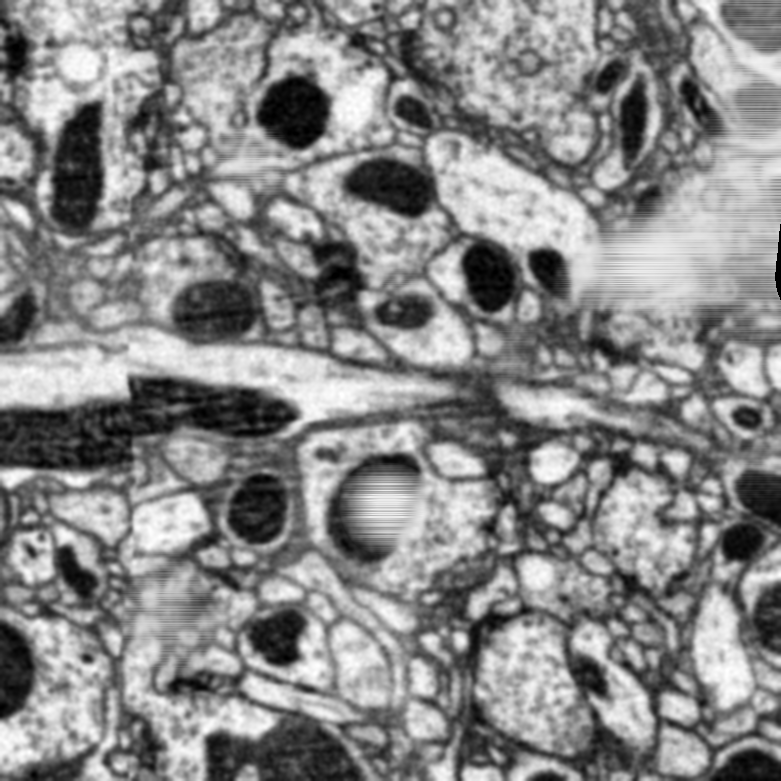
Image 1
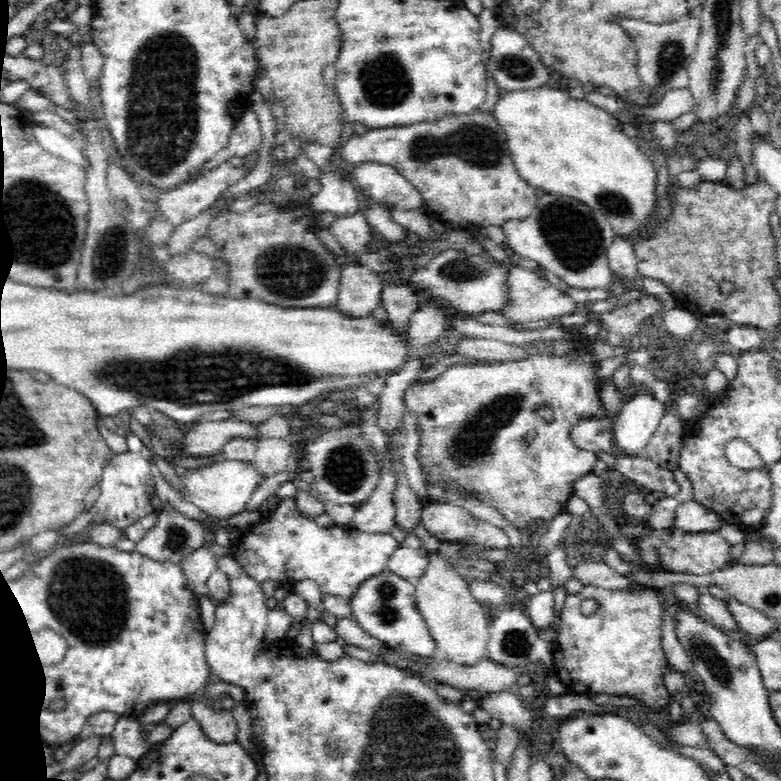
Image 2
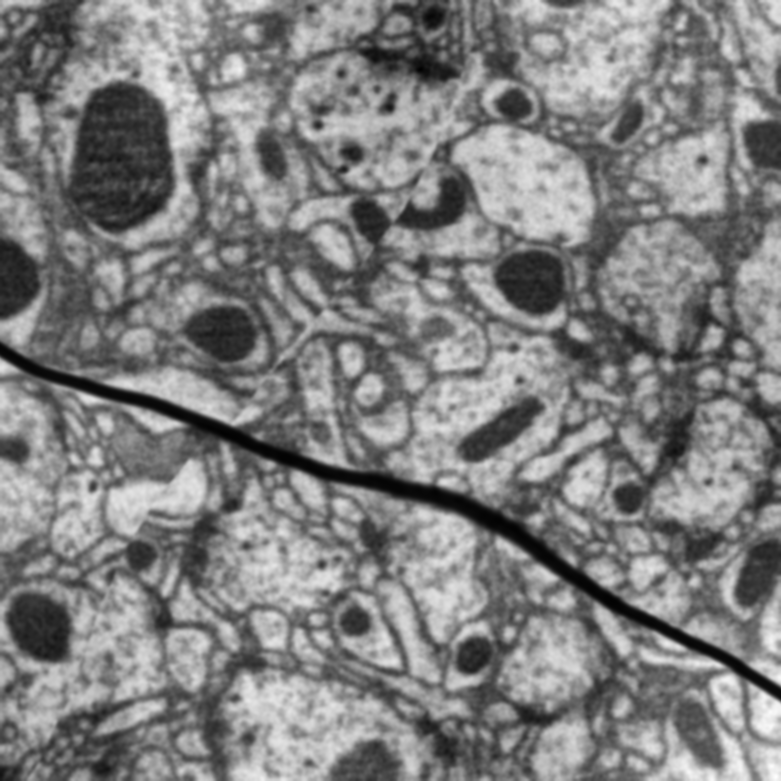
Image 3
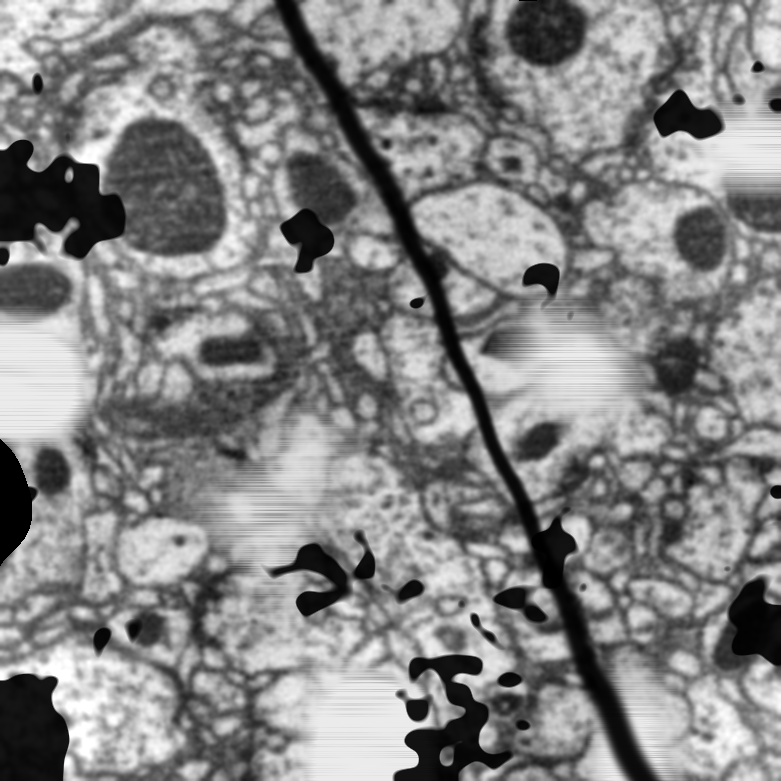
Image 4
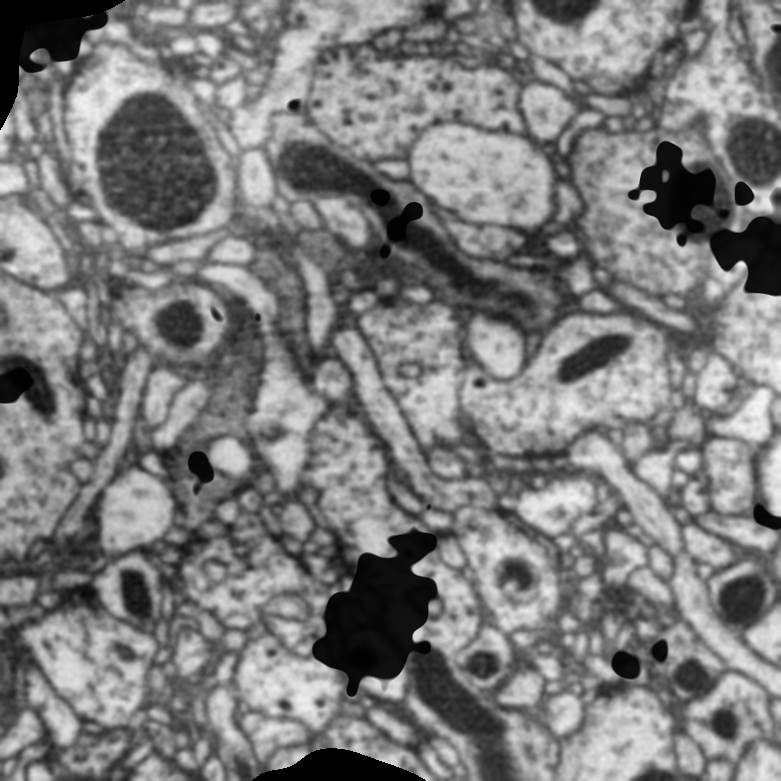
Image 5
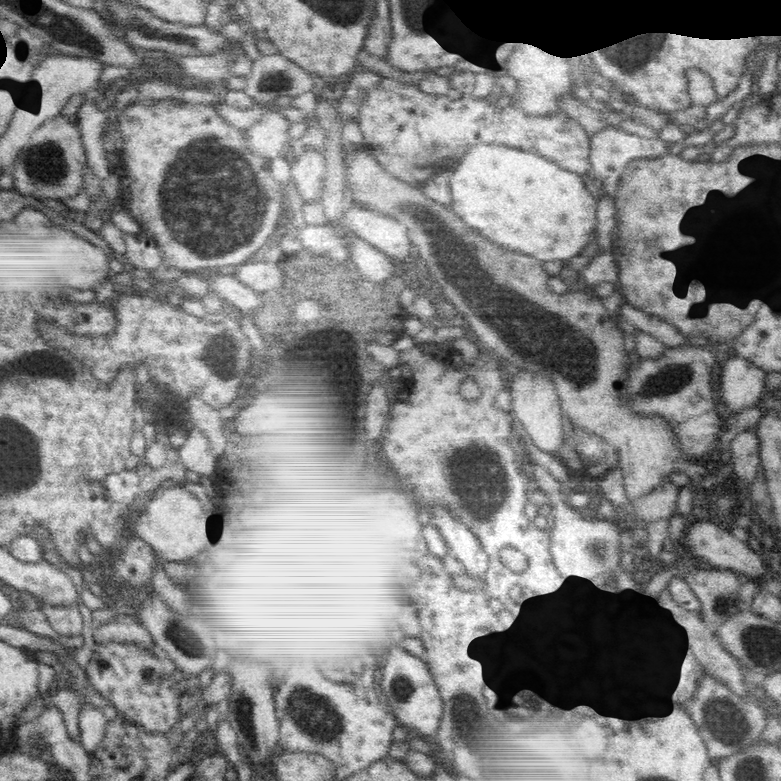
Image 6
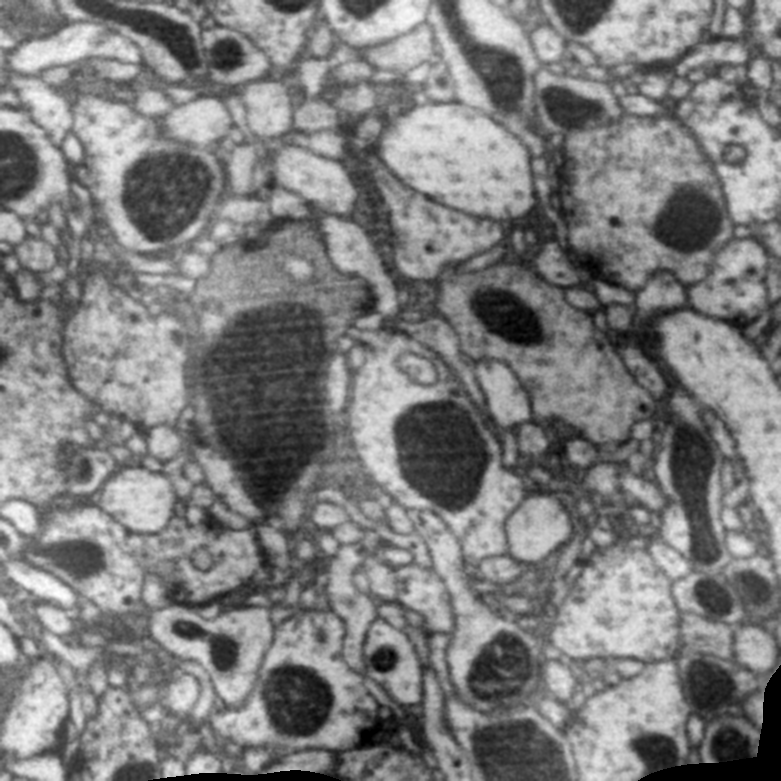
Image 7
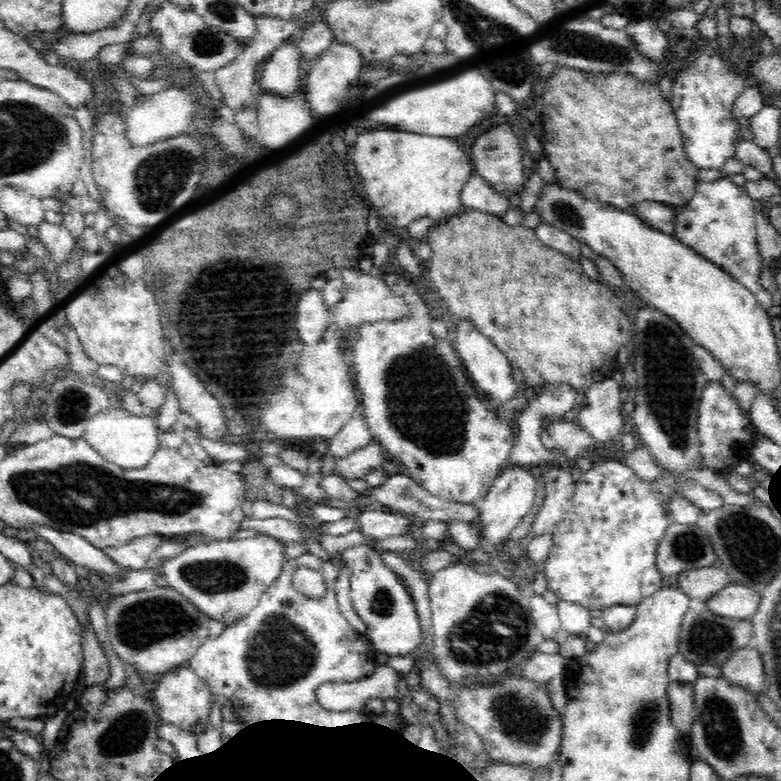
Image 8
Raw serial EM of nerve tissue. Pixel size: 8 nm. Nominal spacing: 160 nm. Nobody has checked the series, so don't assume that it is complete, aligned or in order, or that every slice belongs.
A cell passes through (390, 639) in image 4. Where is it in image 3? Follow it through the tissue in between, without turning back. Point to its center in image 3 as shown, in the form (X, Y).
(423, 663)

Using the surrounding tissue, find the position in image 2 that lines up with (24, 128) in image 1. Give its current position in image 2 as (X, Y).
(104, 67)

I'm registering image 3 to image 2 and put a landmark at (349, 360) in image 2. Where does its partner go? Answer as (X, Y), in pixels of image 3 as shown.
(303, 398)

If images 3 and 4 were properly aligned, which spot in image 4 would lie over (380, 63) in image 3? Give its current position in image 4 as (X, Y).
(368, 101)

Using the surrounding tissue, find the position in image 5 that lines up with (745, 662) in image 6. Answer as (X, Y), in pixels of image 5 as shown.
(715, 617)

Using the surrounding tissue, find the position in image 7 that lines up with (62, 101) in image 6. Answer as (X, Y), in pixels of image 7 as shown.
(7, 88)

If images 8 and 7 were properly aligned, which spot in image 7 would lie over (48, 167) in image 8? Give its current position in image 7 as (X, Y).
(51, 197)

